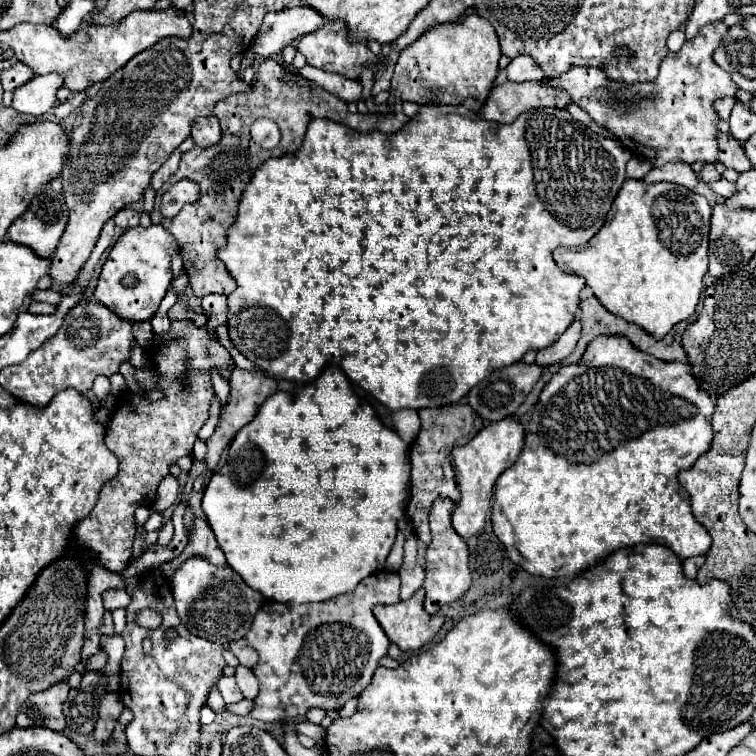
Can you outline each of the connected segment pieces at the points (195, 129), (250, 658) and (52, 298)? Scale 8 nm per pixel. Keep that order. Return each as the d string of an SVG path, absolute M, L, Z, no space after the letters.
M208 116L208 118L196 118L196 122L192 124L192 138L196 142L196 146L206 148L212 146L220 140L220 122L216 116Z
M236 640L236 642L230 642L230 652L240 660L242 666L246 668L252 668L256 662L258 662L258 654L254 648L250 648L246 644L246 640Z
M36 290L36 292L32 294L32 298L34 298L34 300L38 300L38 302L58 304L58 302L64 298L64 294L58 294L58 292L52 292L52 290Z

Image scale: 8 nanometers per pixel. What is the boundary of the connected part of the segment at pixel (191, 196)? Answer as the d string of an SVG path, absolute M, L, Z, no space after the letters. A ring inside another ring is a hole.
M182 180L176 186L172 186L170 190L166 190L162 196L162 208L160 208L164 218L174 218L184 204L196 202L198 200L196 192L198 192L198 188L190 180Z

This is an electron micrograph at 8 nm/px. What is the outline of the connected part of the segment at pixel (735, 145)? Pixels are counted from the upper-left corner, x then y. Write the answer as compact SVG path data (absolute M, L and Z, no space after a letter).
M720 134L718 136L718 146L720 146L720 158L718 160L724 166L734 168L738 172L746 172L746 170L752 168L748 158L746 158L746 154L744 154L744 148L730 134Z

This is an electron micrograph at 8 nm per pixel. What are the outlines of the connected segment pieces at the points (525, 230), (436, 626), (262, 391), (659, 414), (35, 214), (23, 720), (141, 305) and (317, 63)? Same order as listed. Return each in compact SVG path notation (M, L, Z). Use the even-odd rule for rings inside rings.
M426 104L396 134L358 132L344 124L316 118L308 124L306 142L302 142L296 154L270 158L256 170L240 198L236 224L228 230L228 244L218 250L218 258L238 284L228 296L230 340L248 360L276 378L310 382L326 364L336 364L350 380L390 410L458 404L478 382L492 374L492 370L510 366L526 352L556 342L580 314L580 290L586 282L584 278L562 272L552 252L558 246L582 246L602 228L610 204L626 180L626 164L630 158L632 152L628 152L622 142L592 132L564 108L526 110L526 114L520 114L512 124L494 124L472 112L454 110L454 106L442 106L438 110L436 104Z
M424 588L412 598L392 606L374 606L374 616L384 634L400 650L418 650L434 640L444 624L444 614L428 614L424 610Z
M232 366L230 370L230 398L228 398L228 404L224 406L222 410L222 418L216 426L216 432L206 440L206 446L208 446L208 452L206 452L206 458L204 458L204 464L206 464L206 470L208 472L214 472L216 466L218 466L218 460L220 460L220 454L222 450L228 446L228 442L232 442L232 438L236 436L236 432L248 422L252 420L252 416L256 414L256 406L260 406L272 392L278 390L278 384L272 376L264 374L264 372L248 372L248 370L242 370L238 366Z
M620 334L594 338L580 362L562 366L544 386L530 420L526 444L522 424L504 418L490 422L468 444L452 450L450 458L462 494L460 504L452 512L452 526L464 540L482 532L494 488L494 532L506 546L510 560L536 576L576 578L616 550L640 542L668 546L680 560L706 554L712 536L694 520L690 500L682 496L678 472L692 468L696 458L710 448L712 414L714 400L706 390L700 390L690 364L656 358L656 366L652 366L648 354ZM612 440L622 442L612 448ZM586 456L600 458L586 464Z
M32 202L30 208L12 222L6 238L30 246L42 258L54 254L68 222L64 202Z
M58 682L56 686L32 694L24 706L20 706L16 726L44 726L54 732L62 732L66 728L66 718L62 714L62 704L68 698L70 686L68 682Z
M152 224L148 228L128 228L118 238L102 266L94 298L124 320L150 320L172 282L172 256L176 256L178 252L180 250L176 238L168 234L168 230L160 228L160 224Z
M326 22L316 32L310 32L300 38L298 52L306 56L306 62L314 68L320 68L324 72L334 72L350 80L358 80L362 70L376 64L376 54L370 52L368 42L348 42L348 28L344 22Z

